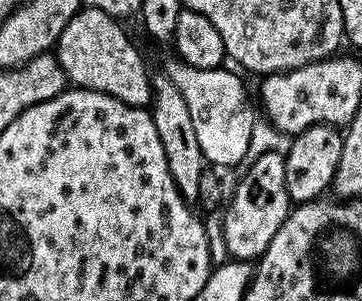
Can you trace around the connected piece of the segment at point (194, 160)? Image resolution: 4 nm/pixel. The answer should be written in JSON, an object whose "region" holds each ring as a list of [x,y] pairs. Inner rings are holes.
{"region":[[[154,75],[151,83],[153,121],[155,130],[159,130],[159,142],[163,142],[163,154],[167,154],[171,178],[175,178],[175,186],[184,200],[197,202],[199,186],[203,182],[203,174],[207,171],[207,161],[203,149],[199,147],[199,138],[195,135],[195,125],[191,114],[187,111],[187,102],[183,102],[183,94],[179,94],[179,86],[175,86],[175,82],[171,82],[168,76]]]}

